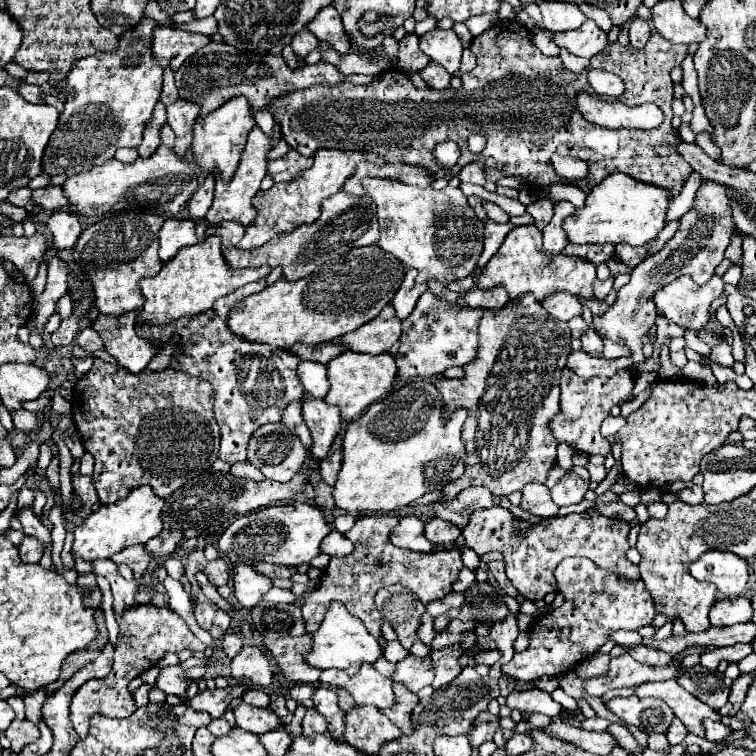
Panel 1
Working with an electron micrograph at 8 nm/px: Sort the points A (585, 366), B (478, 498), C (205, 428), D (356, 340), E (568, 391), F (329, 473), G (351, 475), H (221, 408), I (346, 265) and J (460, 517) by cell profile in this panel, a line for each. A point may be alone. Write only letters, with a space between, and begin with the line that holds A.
A
B J
C
D
E
F
G
H
I

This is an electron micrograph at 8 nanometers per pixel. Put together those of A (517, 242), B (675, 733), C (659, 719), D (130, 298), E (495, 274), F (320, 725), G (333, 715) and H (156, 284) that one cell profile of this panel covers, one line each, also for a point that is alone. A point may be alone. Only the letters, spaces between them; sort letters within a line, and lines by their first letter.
A E
B
C
D
F
G
H

